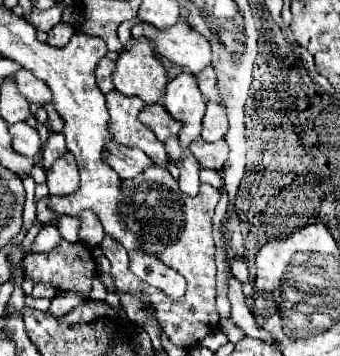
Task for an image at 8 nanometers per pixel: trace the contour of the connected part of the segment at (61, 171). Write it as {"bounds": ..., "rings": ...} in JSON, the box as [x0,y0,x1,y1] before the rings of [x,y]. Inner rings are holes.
{"bounds":[46,152,78,196],"rings":[[[70,152],[52,164],[52,168],[46,172],[46,184],[50,188],[50,196],[68,196],[78,190],[78,166]]]}

